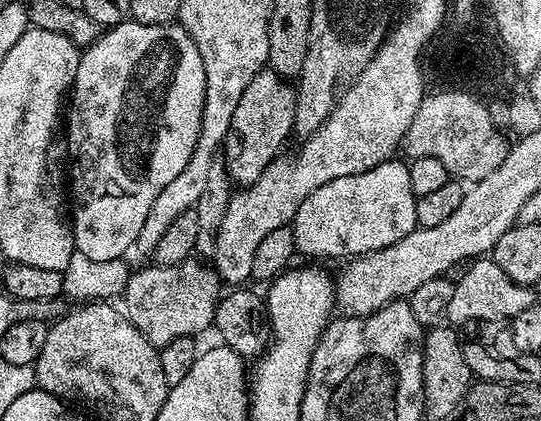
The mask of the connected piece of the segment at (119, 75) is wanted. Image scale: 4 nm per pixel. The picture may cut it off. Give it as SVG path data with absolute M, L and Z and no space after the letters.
M134 20L123 21L121 25L114 25L105 28L100 34L100 38L94 44L87 46L80 54L80 62L78 63L78 71L76 78L70 90L70 100L66 105L66 157L72 160L72 173L70 169L70 224L72 226L72 237L76 240L76 252L86 255L90 259L118 259L124 257L131 250L132 245L138 239L138 231L142 231L142 223L146 223L146 215L150 215L150 206L154 203L154 199L158 197L163 187L166 187L174 178L178 176L178 171L182 171L182 167L186 167L186 163L190 161L190 155L194 153L194 143L198 143L198 135L200 134L200 124L202 123L202 107L206 99L206 67L202 67L202 55L198 52L197 44L184 27L178 23L169 23L166 25L143 25Z

